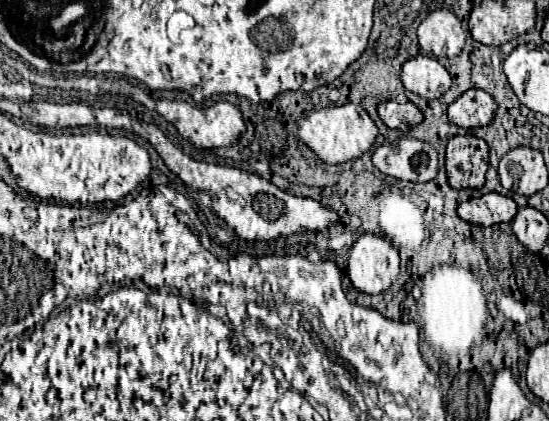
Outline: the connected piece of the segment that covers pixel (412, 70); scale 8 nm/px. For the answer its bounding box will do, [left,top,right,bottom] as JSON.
[401,55,451,99]

